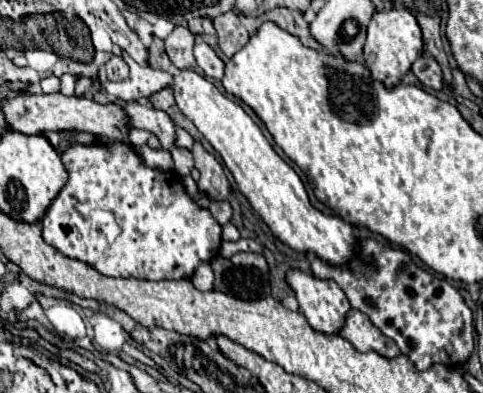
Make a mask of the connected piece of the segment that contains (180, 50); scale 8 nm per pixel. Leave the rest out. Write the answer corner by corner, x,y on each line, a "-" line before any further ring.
176,26
172,34
164,40
166,54
170,56
176,68
196,68
196,60
192,54
194,42
196,42
196,36
184,26

